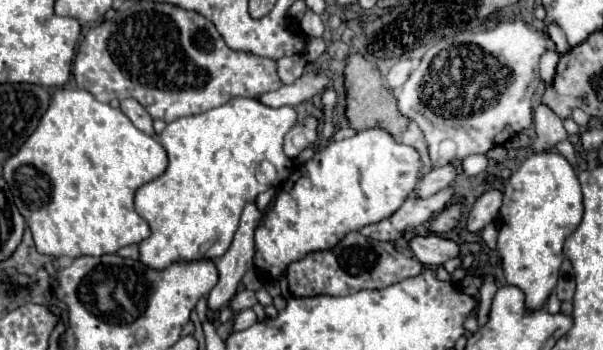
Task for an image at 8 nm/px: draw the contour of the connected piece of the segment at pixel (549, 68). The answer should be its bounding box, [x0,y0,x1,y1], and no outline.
[540,53,556,83]

